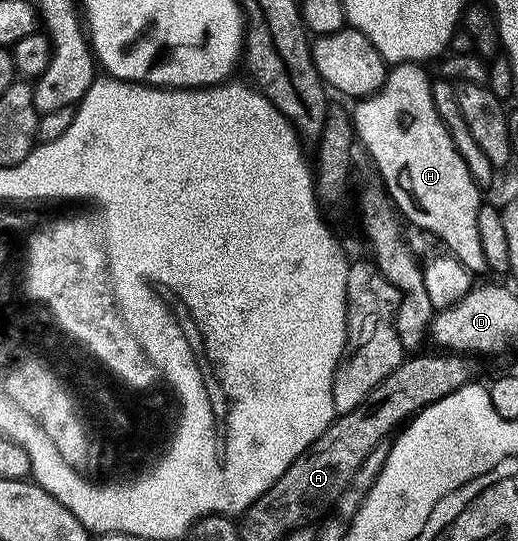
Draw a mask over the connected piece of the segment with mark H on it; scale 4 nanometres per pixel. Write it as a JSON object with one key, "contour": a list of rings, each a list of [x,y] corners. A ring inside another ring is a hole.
{"contour":[[[408,62],[396,64],[390,69],[381,86],[372,96],[362,97],[359,105],[353,108],[353,123],[358,143],[363,143],[365,151],[371,155],[375,168],[379,171],[382,187],[395,205],[398,215],[404,221],[424,228],[431,236],[436,236],[448,253],[455,256],[472,274],[486,273],[484,251],[481,250],[480,235],[477,228],[478,210],[481,205],[481,189],[476,184],[473,174],[469,174],[469,166],[465,166],[465,158],[457,154],[457,146],[453,146],[453,138],[441,122],[441,114],[437,114],[437,106],[433,102],[431,89],[432,77],[422,63]]]}

